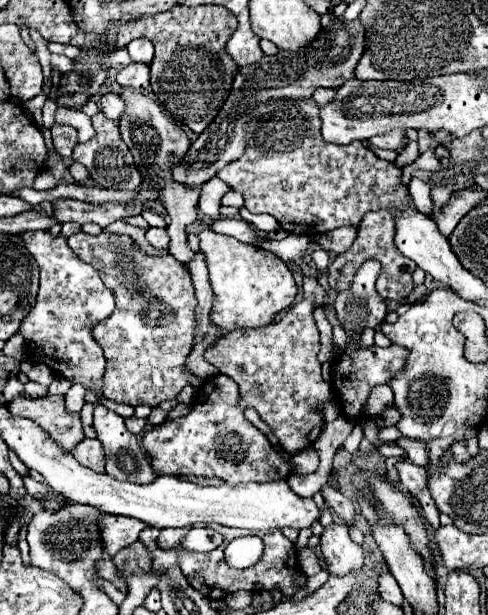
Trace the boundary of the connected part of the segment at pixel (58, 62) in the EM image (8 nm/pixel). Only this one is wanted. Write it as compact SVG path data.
M51 54L51 66L57 68L61 74L71 72L73 70L73 60L67 56L59 56L59 54Z

